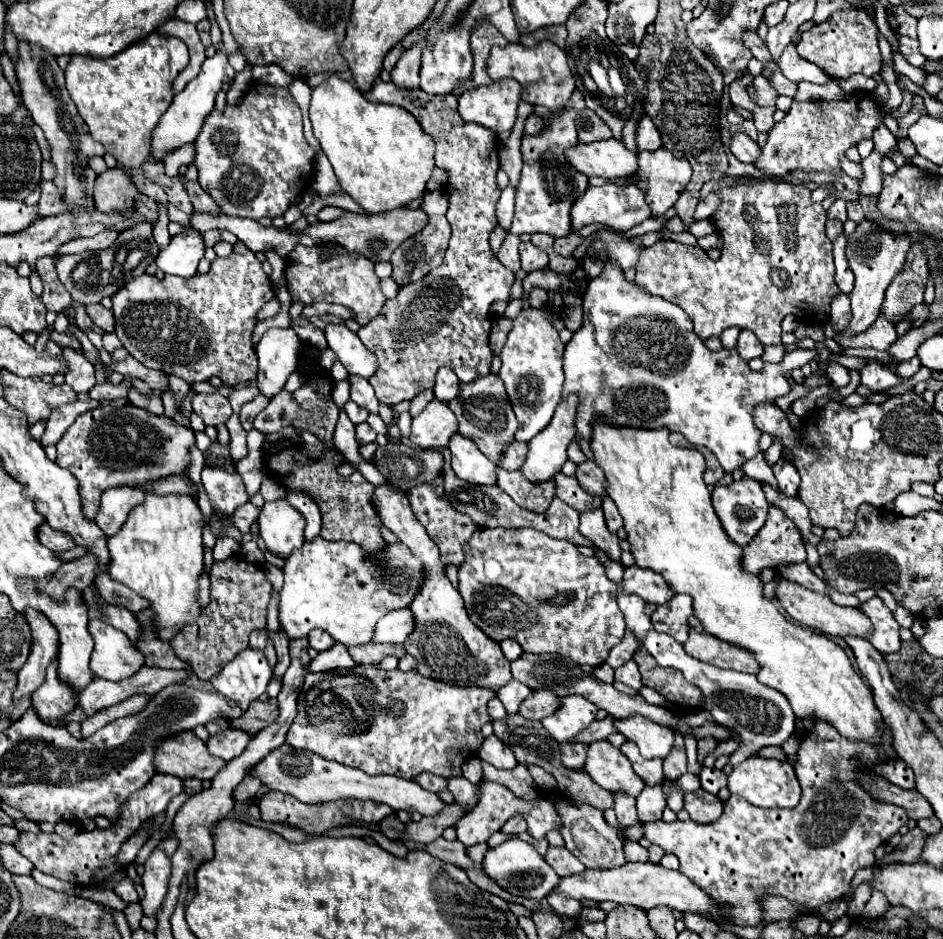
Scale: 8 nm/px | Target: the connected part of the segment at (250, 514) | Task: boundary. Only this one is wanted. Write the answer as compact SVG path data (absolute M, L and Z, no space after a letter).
M246 503L242 507L236 507L236 511L232 515L228 515L228 519L232 521L232 525L236 529L240 529L242 533L248 533L250 531L250 523L254 519L258 519L258 513L260 513L258 507L254 507L252 503Z

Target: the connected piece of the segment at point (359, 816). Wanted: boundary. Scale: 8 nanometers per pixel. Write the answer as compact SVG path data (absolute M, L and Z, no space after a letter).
M266 793L260 803L260 815L262 821L266 823L288 823L296 829L302 829L308 835L322 835L328 829L340 827L340 825L348 825L352 821L362 821L368 825L378 825L382 819L386 819L388 815L394 813L392 807L384 805L384 803L376 803L376 801L360 801L360 799L336 799L336 801L324 801L324 803L316 803L316 805L308 805L308 803L300 803L298 799L292 799L284 793Z

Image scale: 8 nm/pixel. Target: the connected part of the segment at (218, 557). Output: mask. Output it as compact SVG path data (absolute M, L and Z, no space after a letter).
M218 537L216 547L214 547L214 561L224 561L240 551L240 543L230 539L230 537Z

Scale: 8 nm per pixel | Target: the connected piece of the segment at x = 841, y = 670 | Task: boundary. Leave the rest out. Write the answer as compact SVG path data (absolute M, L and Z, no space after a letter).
M596 415L596 419L592 421L590 449L592 449L592 453L594 453L596 465L604 471L604 477L606 477L606 493L608 493L608 497L616 503L616 507L618 507L622 519L624 519L624 529L626 529L626 535L628 535L626 539L628 539L628 543L630 543L630 553L632 553L632 557L634 557L634 565L636 565L636 567L642 567L642 569L650 569L650 571L660 573L660 575L668 581L668 585L674 587L676 593L686 593L686 595L690 595L690 597L694 599L694 617L702 623L702 627L704 627L710 635L718 637L718 639L722 639L722 641L728 641L728 643L732 643L732 645L740 645L740 647L752 651L752 653L756 655L758 665L760 665L760 677L758 677L758 681L764 683L764 685L768 685L768 687L774 687L776 691L780 691L782 695L786 695L786 699L790 701L790 705L792 705L796 717L800 717L800 719L812 717L814 721L824 719L826 723L830 723L832 727L836 727L840 735L844 735L844 737L848 737L848 739L870 741L870 743L874 743L874 745L880 749L882 731L880 731L880 727L878 727L878 721L880 721L882 717L880 717L880 711L876 711L876 705L874 705L870 687L864 685L862 677L852 669L852 665L850 665L846 653L844 653L834 641L830 641L826 635L816 635L814 629L808 629L808 627L802 627L802 625L798 625L798 623L794 623L794 621L788 621L788 619L778 611L778 607L776 607L770 599L764 599L764 597L762 597L762 587L764 587L764 585L762 585L760 577L758 577L758 575L752 575L752 573L746 573L746 571L742 569L742 563L740 563L742 547L736 545L736 543L730 543L728 535L724 535L724 529L720 527L720 521L718 521L718 517L716 517L716 513L714 513L714 507L712 507L712 501L710 501L710 491L708 491L706 483L702 481L702 473L704 473L704 469L706 469L706 463L704 463L702 453L696 451L696 449L674 447L674 445L668 441L668 433L670 433L670 431L664 429L664 427L660 427L660 429L616 427L616 425L606 423L606 421L600 419L598 415Z

